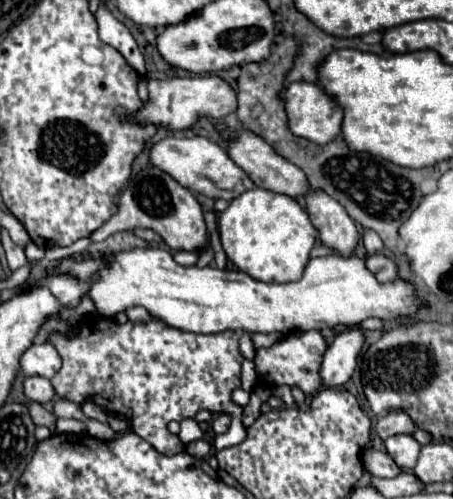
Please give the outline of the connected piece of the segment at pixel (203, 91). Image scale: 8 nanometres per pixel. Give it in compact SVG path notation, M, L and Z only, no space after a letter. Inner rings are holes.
M207 75L207 77L185 77L185 79L175 77L161 80L146 78L146 80L149 101L143 103L141 109L133 113L133 117L127 117L139 125L157 125L167 131L185 131L191 129L199 117L221 119L233 113L237 107L235 91L219 77Z

